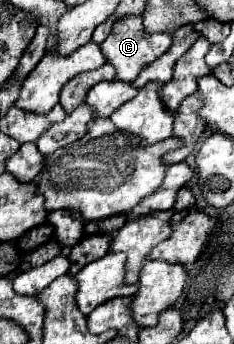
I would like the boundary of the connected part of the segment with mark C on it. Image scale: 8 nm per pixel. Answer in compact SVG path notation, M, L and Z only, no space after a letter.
M128 16L122 20L116 20L108 38L100 44L102 54L106 56L106 62L116 68L116 80L122 82L134 82L138 72L150 64L150 60L156 60L162 56L172 44L172 36L166 32L160 34L146 34L142 28L142 18L140 16Z

